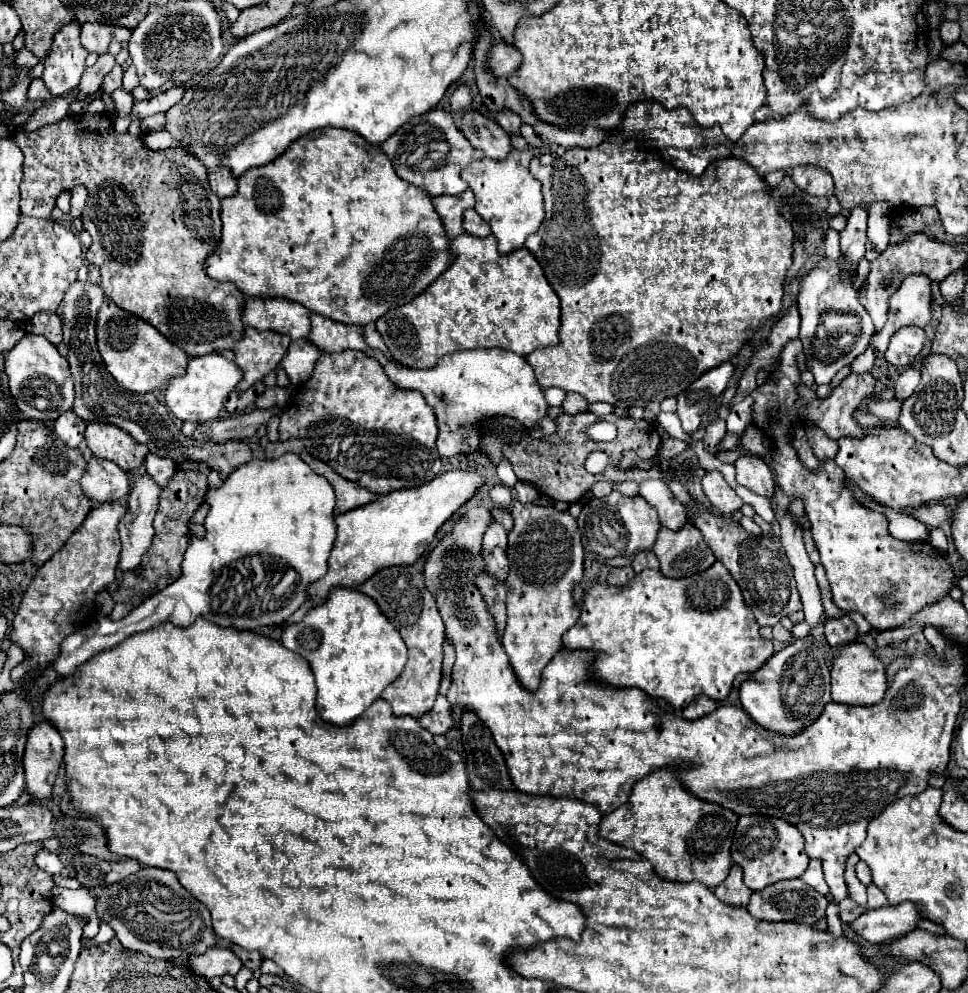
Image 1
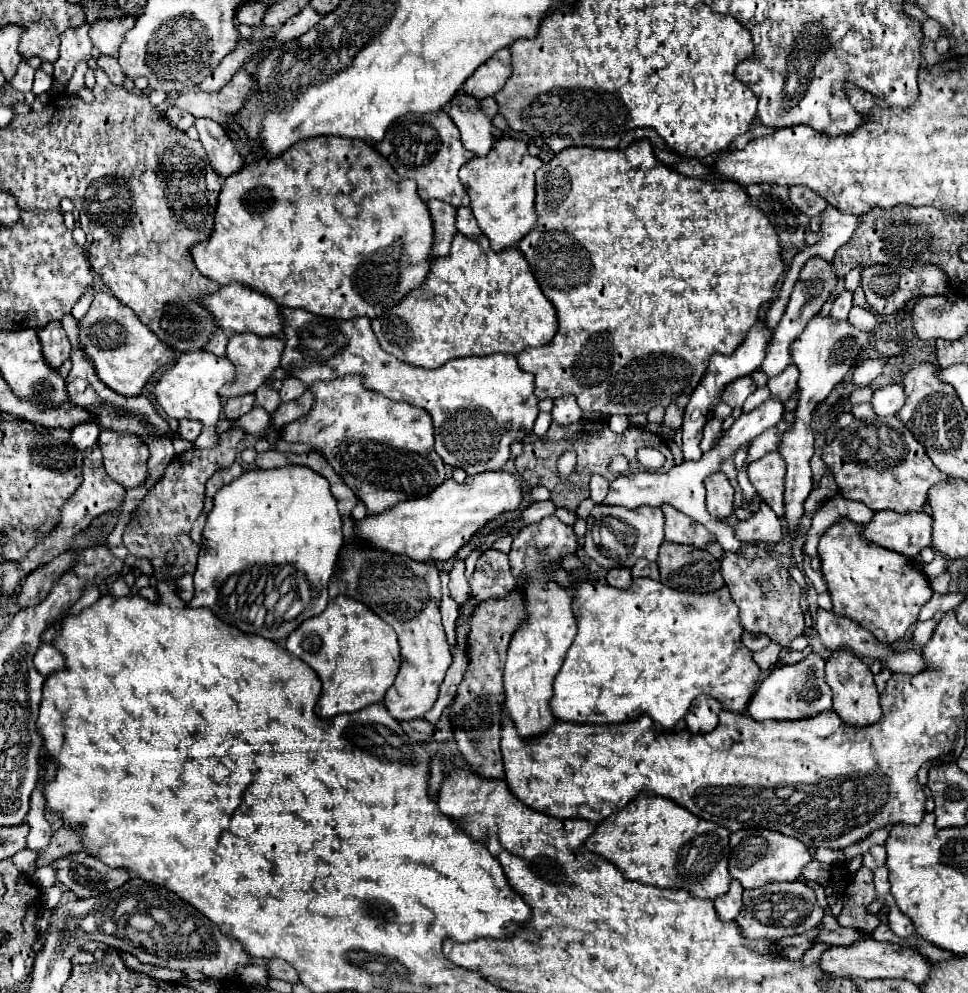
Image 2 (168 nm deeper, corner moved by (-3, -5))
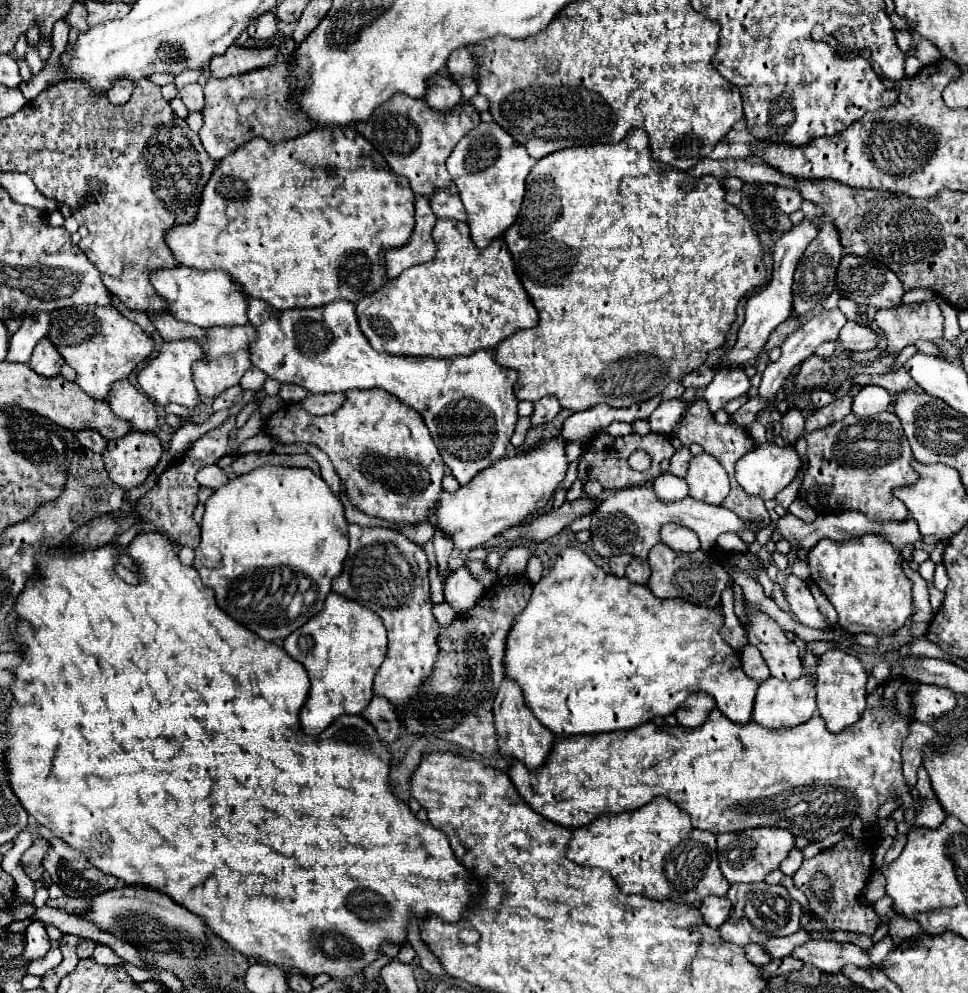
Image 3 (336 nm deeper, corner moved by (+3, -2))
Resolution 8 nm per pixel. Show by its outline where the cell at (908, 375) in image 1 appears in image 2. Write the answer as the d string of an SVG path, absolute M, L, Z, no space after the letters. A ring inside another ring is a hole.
M886 385L874 391L870 403L876 415L896 415L902 409L904 401L906 401L906 395L900 385Z

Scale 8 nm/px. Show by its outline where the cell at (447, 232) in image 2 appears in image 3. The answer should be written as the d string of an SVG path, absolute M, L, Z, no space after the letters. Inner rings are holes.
M416 196L416 228L410 242L402 248L388 250L386 254L386 270L388 276L394 278L402 270L428 262L436 254L436 244L432 240L432 228L436 224L436 216L430 208L426 196Z

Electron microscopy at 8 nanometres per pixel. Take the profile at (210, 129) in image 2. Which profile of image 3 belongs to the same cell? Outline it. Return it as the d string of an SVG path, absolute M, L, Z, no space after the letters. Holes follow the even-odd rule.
M188 84L180 90L182 102L188 106L190 112L202 112L204 110L204 94L200 84Z

